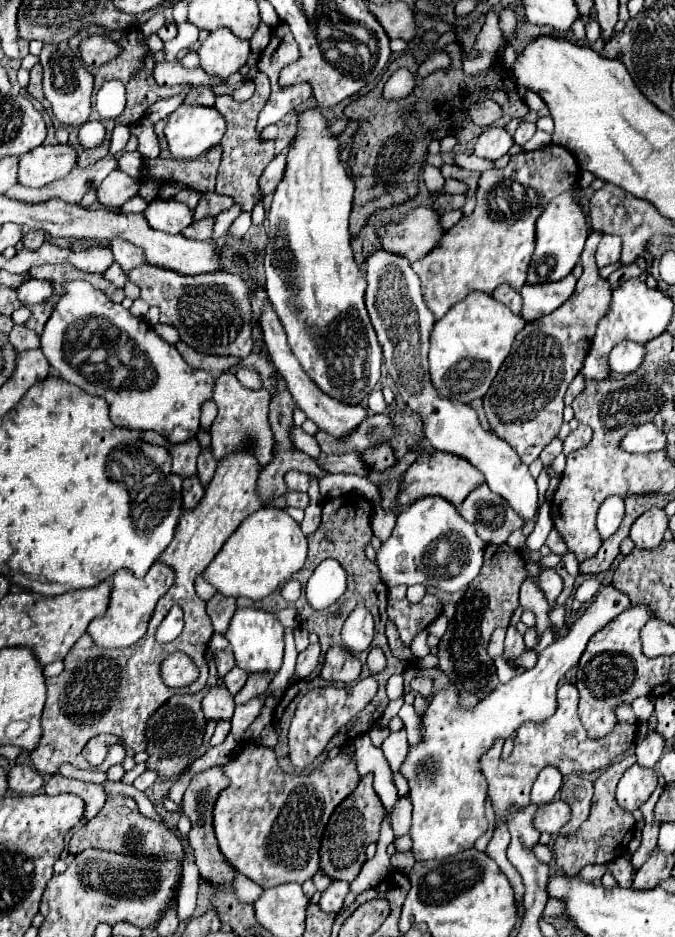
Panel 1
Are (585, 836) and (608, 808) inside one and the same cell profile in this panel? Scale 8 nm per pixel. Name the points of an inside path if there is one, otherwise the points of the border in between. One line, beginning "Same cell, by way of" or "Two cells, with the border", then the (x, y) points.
Same cell, by way of (599, 824)

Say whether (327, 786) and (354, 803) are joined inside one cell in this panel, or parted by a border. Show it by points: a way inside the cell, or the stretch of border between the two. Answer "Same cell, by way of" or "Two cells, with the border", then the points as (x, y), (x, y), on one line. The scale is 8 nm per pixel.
Two cells, with the border (320, 871), (319, 850), (327, 822), (335, 811), (336, 805), (339, 805), (357, 788), (357, 784), (362, 777)

